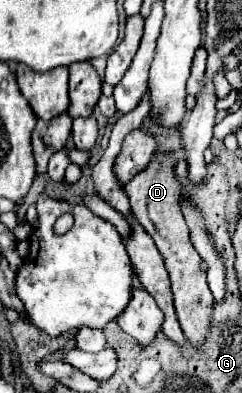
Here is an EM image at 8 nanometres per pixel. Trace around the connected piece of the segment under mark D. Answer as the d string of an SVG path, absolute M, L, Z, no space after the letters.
M172 152L154 154L148 168L138 172L126 186L126 194L130 198L130 208L136 216L136 220L144 226L144 230L152 236L154 244L158 246L166 270L172 280L172 294L174 294L174 306L180 320L180 326L186 334L188 344L200 346L208 340L212 332L212 310L214 310L214 298L206 282L206 272L200 268L200 256L190 244L188 226L180 210L180 184L176 180L176 158Z

